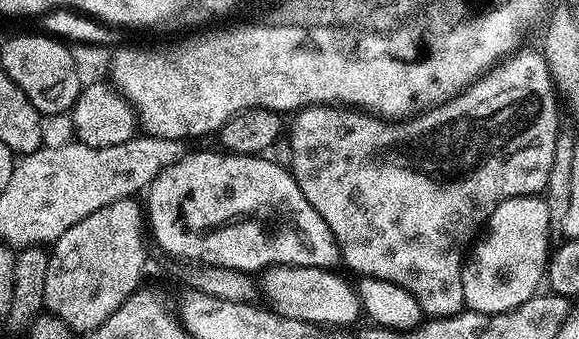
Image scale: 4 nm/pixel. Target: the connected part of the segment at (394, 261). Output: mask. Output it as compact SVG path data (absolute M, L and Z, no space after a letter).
M521 51L491 69L480 80L474 81L464 93L458 97L416 116L408 123L384 123L371 115L360 115L355 111L334 111L329 107L310 106L298 109L292 114L287 125L287 139L291 143L293 164L291 172L299 191L323 215L327 227L337 241L341 251L341 261L349 264L361 277L378 277L391 283L399 283L411 295L415 295L415 303L419 303L422 314L426 318L454 317L466 308L463 299L463 275L461 267L465 263L467 250L474 244L475 238L482 232L489 216L503 203L512 197L529 197L542 192L551 175L551 158L555 155L555 139L559 128L557 121L558 90L553 83L553 76L544 56L540 52Z

